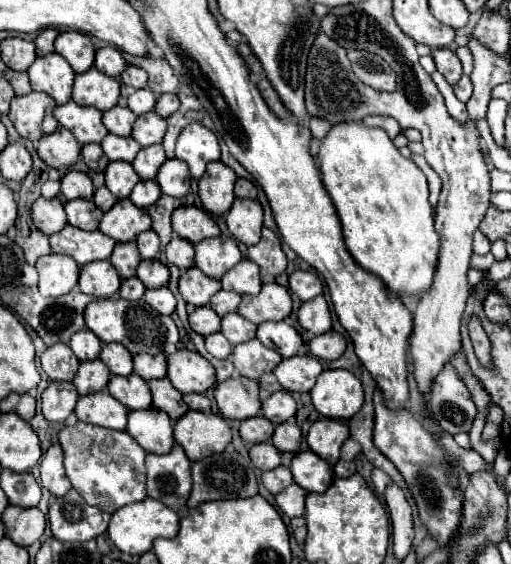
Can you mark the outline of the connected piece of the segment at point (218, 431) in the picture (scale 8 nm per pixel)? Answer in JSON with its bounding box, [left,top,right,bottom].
[175,410,231,462]

